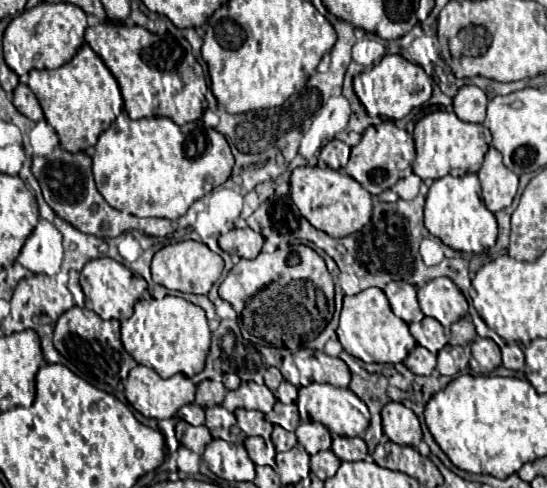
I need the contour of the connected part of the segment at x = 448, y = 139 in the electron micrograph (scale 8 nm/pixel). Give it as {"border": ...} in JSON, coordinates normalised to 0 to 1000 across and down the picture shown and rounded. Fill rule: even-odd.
{"border":[[[797,225],[761,250],[757,287],[761,287],[757,357],[764,357],[771,369],[782,369],[782,365],[797,369],[815,357],[845,361],[856,352],[874,352],[881,340],[885,316],[899,291],[899,279],[896,279],[896,266],[888,266],[881,254],[845,250],[830,230]]]}

